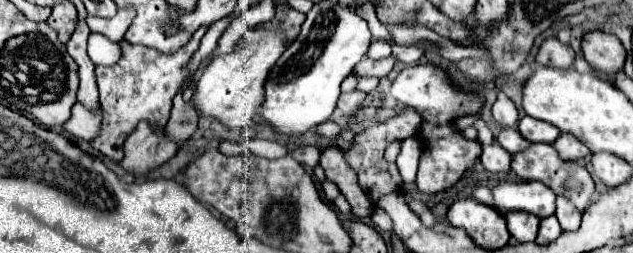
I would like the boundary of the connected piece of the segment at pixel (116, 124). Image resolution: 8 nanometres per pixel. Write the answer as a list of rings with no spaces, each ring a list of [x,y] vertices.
[[[199,27],[189,43],[185,43],[177,53],[163,55],[149,47],[131,45],[127,39],[121,39],[121,59],[115,65],[97,65],[97,85],[99,85],[99,99],[103,107],[103,123],[99,137],[91,143],[103,155],[121,161],[123,159],[123,143],[131,131],[135,131],[139,121],[149,121],[153,125],[165,125],[171,113],[171,101],[179,93],[181,85],[191,77],[189,63],[193,53],[199,49],[201,37],[207,33],[209,27]]]

